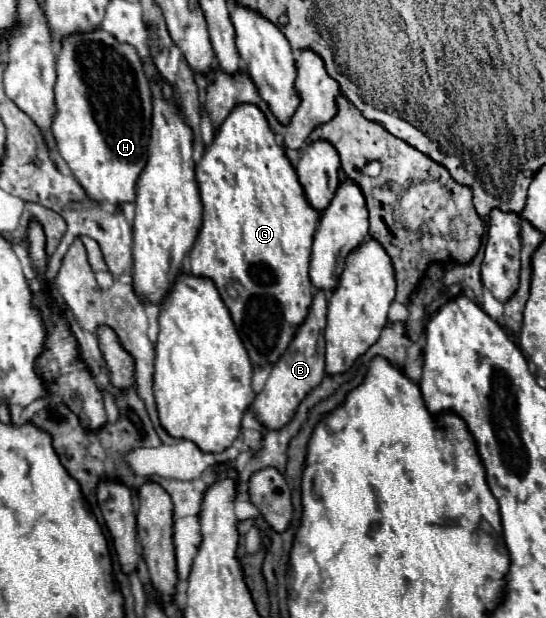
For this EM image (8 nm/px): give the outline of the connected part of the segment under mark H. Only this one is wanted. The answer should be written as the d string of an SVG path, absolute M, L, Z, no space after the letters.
M104 29L72 33L60 41L56 75L56 115L52 119L52 133L60 157L66 161L72 175L82 181L82 187L94 201L108 201L112 205L134 201L134 181L138 181L138 173L142 173L142 165L146 165L146 141L150 139L152 109L148 81L142 73L142 61L136 49L128 43L120 43Z

